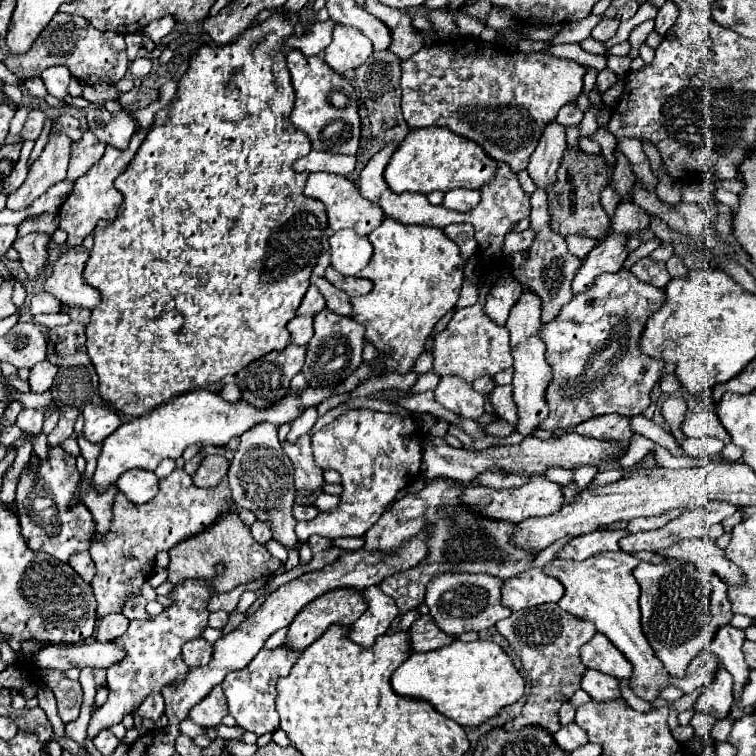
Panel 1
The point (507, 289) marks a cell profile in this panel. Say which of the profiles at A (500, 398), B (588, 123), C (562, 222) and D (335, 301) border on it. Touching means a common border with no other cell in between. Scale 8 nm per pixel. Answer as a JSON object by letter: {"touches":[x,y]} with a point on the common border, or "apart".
{"A":"apart","B":"apart","C":"apart","D":"apart"}

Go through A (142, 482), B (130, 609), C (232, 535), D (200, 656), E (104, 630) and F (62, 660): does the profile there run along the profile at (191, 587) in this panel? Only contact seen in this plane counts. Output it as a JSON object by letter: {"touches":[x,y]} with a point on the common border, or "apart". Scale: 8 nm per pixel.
{"A":"apart","B":{"touches":[140,619]},"C":{"touches":[197,579]},"D":{"touches":[181,650]},"E":{"touches":[124,633]},"F":{"touches":[123,658]}}

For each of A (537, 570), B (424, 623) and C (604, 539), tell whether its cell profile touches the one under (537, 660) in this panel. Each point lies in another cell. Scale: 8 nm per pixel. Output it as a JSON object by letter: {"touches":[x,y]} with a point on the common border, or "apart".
{"A":{"touches":[535,606]},"B":"apart","C":"apart"}

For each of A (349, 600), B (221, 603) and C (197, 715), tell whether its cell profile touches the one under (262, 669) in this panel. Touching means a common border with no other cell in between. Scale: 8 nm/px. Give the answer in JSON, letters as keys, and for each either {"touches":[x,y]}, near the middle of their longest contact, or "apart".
{"A":{"touches":[292,646]},"B":"apart","C":{"touches":[226,699]}}

